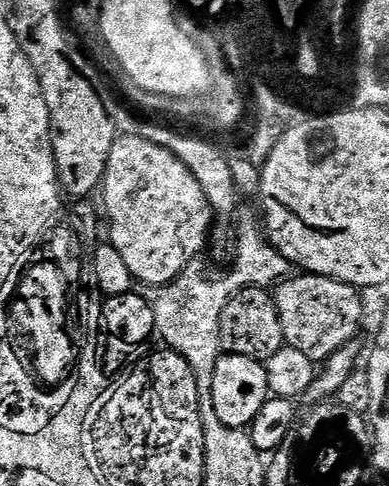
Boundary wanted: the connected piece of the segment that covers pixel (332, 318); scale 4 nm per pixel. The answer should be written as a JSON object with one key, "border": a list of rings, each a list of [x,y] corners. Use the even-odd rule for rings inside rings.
{"border":[[[299,272],[285,279],[273,290],[277,312],[281,316],[284,343],[297,348],[297,352],[305,352],[305,356],[309,356],[309,360],[317,364],[326,362],[329,356],[333,356],[333,352],[337,352],[342,346],[352,345],[356,341],[355,333],[363,322],[363,298],[359,294],[362,293],[356,287],[320,274]]]}

